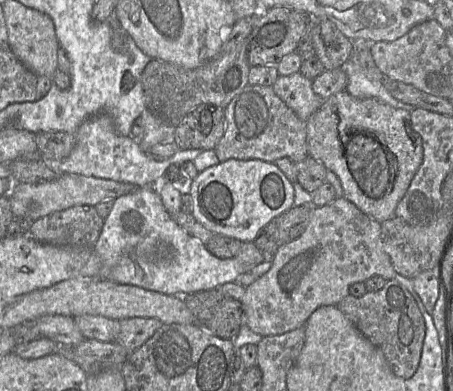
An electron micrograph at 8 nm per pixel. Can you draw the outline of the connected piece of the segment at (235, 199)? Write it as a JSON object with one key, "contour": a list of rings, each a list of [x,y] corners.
{"contour":[[[229,159],[206,168],[192,179],[191,214],[205,228],[242,242],[253,242],[261,229],[294,206],[292,182],[274,162]]]}

